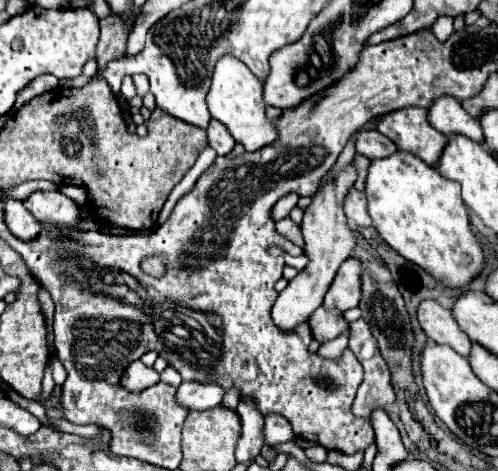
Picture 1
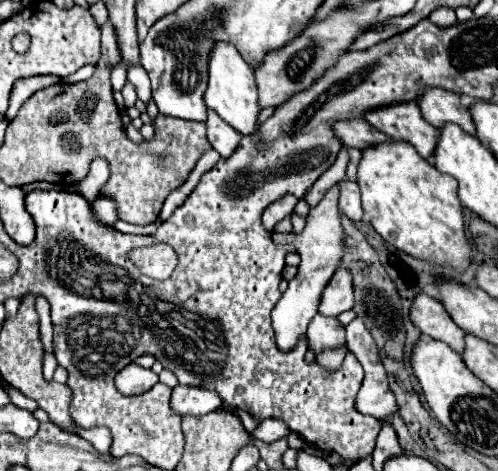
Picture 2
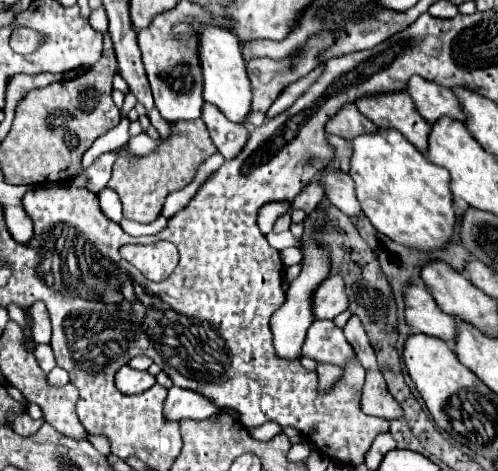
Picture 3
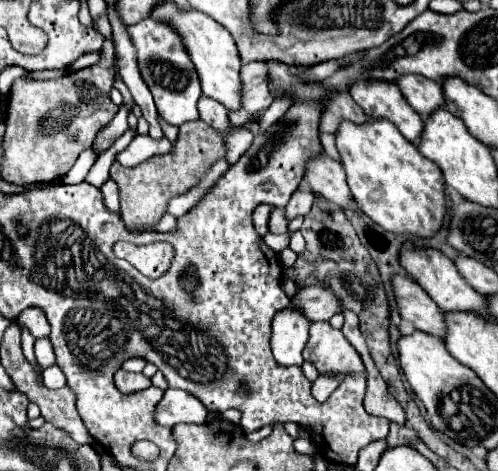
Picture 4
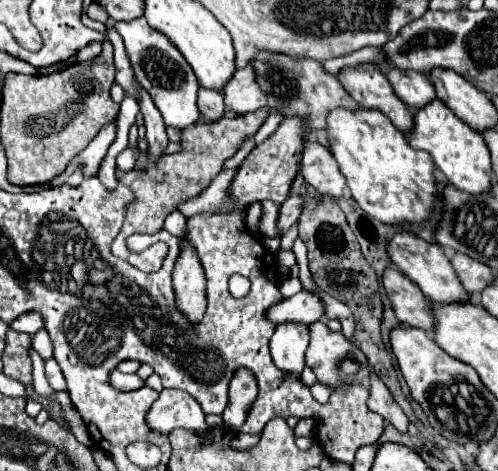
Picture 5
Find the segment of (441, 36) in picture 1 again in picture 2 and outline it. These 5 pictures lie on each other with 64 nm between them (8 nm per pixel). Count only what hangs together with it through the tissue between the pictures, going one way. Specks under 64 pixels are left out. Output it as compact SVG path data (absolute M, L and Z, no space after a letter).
M438 8L436 12L432 12L430 20L436 26L452 26L456 22L456 12L452 12L450 8Z

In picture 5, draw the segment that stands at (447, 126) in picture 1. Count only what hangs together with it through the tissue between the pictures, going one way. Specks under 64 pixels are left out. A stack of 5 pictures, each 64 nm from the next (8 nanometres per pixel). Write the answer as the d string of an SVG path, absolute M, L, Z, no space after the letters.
M390 68L386 72L386 78L392 84L396 96L414 110L428 104L432 98L436 98L432 82L422 72L408 72L408 70L400 70L400 68Z

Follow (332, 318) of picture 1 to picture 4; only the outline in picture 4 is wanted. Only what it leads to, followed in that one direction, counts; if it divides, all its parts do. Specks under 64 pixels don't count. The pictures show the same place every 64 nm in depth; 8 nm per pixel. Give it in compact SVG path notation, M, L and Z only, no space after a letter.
M312 322L304 360L314 364L320 374L346 376L348 372L366 372L356 348L328 322Z

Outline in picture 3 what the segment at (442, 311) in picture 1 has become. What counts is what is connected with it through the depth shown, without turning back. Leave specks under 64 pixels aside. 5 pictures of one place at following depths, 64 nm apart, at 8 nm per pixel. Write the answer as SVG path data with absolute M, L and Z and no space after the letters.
M420 284L404 288L404 318L416 332L436 336L444 342L452 342L456 336L454 318L444 314L434 302L432 294Z

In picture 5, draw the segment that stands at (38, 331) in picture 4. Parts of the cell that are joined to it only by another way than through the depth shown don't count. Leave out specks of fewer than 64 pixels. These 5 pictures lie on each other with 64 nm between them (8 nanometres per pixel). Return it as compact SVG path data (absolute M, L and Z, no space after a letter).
M36 312L22 314L22 316L18 316L18 318L10 324L10 330L26 332L26 334L34 334L34 332L40 330L40 328L44 328L44 322L42 322L40 314L36 314Z

